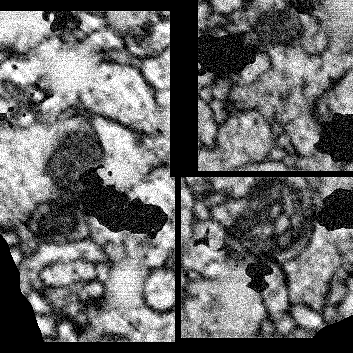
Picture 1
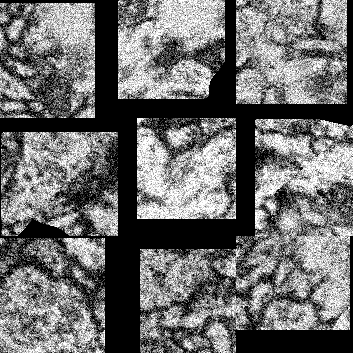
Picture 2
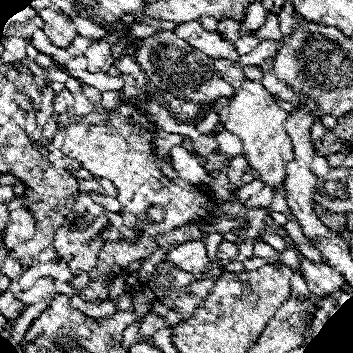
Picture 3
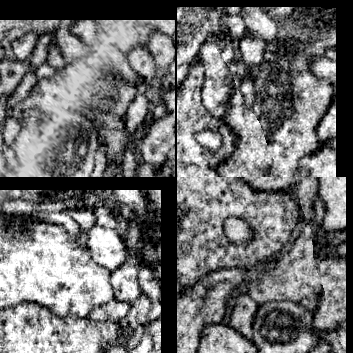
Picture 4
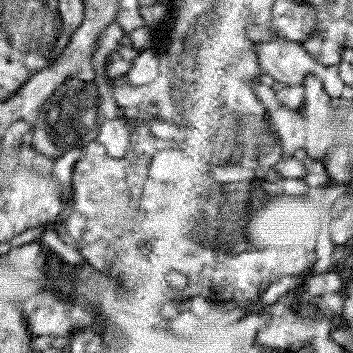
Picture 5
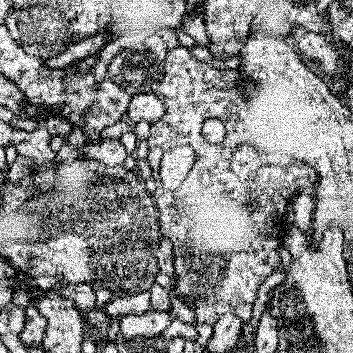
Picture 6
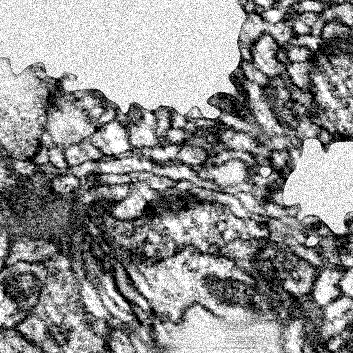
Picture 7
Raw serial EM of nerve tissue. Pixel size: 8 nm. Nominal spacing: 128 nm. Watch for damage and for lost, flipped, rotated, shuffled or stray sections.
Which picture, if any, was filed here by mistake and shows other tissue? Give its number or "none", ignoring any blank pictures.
1

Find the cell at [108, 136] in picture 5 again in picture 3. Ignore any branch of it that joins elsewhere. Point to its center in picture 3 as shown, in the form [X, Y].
[191, 257]

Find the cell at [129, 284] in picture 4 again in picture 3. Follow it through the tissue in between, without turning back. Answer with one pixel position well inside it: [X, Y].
[227, 252]

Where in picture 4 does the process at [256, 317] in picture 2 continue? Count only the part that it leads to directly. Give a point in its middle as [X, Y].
[114, 311]

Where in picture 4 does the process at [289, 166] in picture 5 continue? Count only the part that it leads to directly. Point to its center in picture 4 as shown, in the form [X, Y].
[142, 64]

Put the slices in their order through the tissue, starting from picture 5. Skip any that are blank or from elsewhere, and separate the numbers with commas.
5, 6, 2, 4, 7, 3

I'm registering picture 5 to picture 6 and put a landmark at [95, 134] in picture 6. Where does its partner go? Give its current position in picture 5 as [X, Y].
[139, 81]

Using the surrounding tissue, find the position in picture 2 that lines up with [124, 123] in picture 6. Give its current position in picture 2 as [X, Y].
[241, 71]

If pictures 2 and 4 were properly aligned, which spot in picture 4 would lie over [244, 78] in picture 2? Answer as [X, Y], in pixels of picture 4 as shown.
[87, 230]

